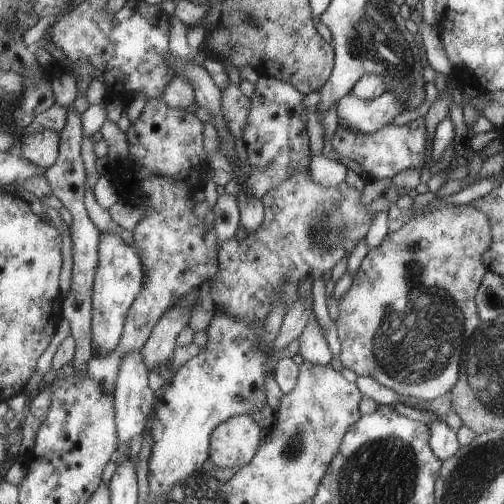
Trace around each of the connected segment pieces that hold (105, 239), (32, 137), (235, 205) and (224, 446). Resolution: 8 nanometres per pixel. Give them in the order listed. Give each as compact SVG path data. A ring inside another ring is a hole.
M106 230L100 235L99 265L94 285L93 349L94 357L107 358L121 342L125 322L145 284L145 266L133 246L119 232Z
M41 130L35 134L24 134L20 138L18 151L23 158L42 168L49 169L59 159L62 134L55 130Z
M223 194L220 196L214 210L215 234L217 234L217 252L221 250L223 242L234 238L235 232L242 225L241 200L238 196Z
M248 413L219 424L211 436L210 460L223 469L241 470L258 455L266 430Z

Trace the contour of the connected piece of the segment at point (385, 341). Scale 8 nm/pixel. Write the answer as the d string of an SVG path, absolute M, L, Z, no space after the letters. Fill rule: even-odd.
M470 203L462 206L447 204L446 206L436 207L434 210L429 210L420 216L406 220L399 230L390 232L379 248L368 252L355 274L350 289L343 295L338 304L340 315L335 322L340 339L340 351L337 358L341 365L354 371L358 376L375 378L377 382L395 390L401 396L431 401L447 394L447 392L452 392L455 384L459 383L463 356L466 356L467 348L469 348L473 336L475 336L479 326L483 324L481 316L477 312L476 297L488 270L487 264L485 264L485 252L491 248L491 244L493 244L493 226L489 216L483 210L479 210L477 206L471 206Z

